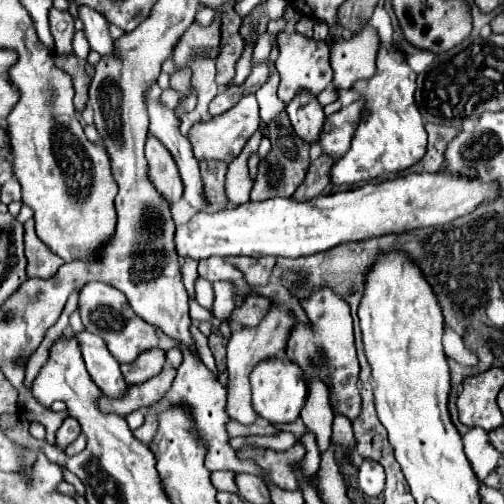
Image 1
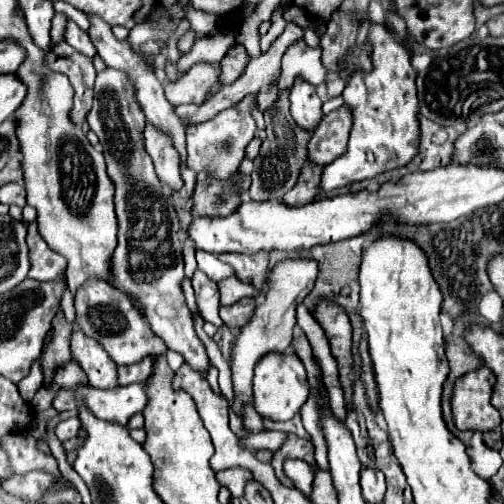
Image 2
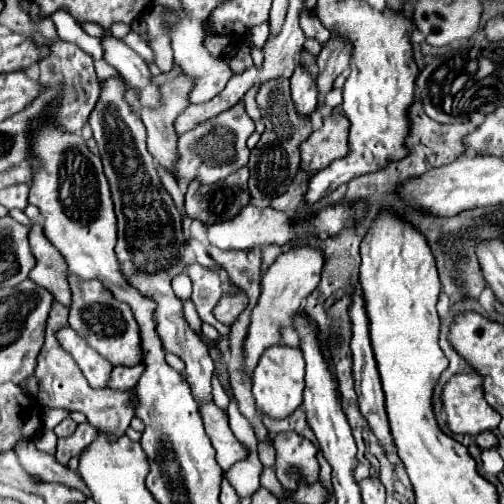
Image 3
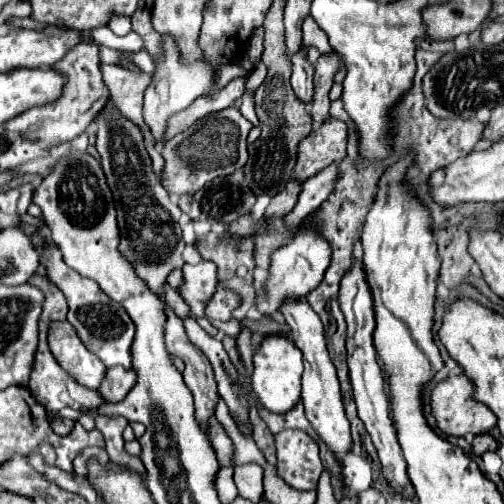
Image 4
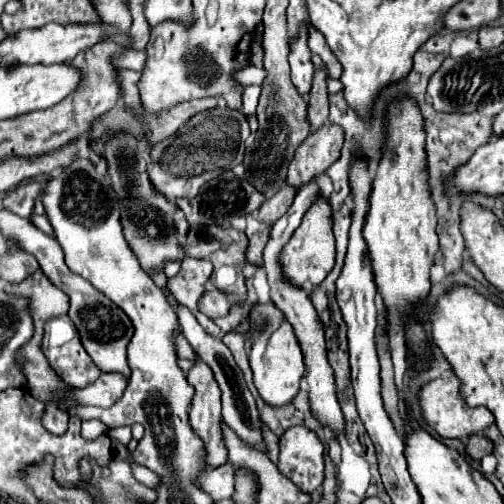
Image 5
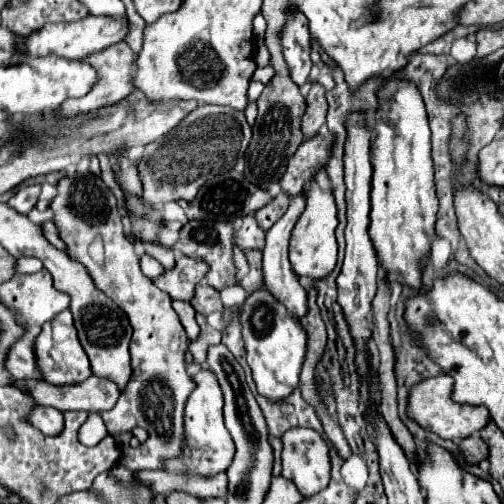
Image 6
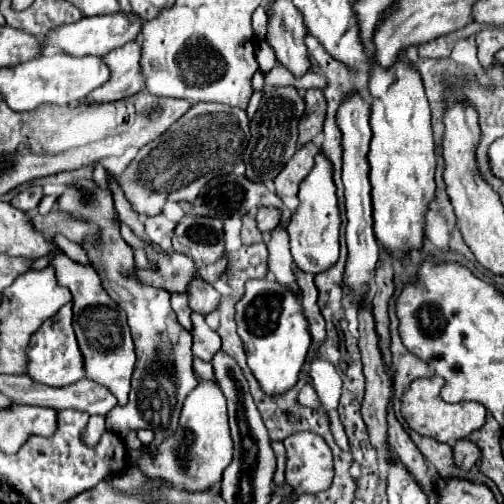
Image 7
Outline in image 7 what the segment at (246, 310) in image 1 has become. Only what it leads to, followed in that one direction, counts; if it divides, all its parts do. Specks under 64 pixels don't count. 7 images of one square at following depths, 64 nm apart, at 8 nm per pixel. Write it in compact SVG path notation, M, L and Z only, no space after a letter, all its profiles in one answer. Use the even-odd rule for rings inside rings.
M192 278L188 288L186 288L186 294L188 294L188 302L190 302L190 308L194 312L200 312L200 314L210 314L218 302L220 302L220 294L208 284L204 282L202 278Z

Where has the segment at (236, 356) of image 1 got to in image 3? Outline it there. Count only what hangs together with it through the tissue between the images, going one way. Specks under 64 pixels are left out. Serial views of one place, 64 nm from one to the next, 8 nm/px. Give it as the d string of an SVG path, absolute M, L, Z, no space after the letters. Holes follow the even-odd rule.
M304 244L304 246L294 246L288 252L282 252L274 260L274 264L266 270L260 282L262 292L260 292L258 304L252 310L252 322L250 322L250 330L248 330L246 344L244 344L246 372L252 372L256 368L258 358L268 346L282 344L280 328L292 326L292 318L298 314L302 300L318 286L322 266L324 266L324 254L320 252L320 248L312 248Z

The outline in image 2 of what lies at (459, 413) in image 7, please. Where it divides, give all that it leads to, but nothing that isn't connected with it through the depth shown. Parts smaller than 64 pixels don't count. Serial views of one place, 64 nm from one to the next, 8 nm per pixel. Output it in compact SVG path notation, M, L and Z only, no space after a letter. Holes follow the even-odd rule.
M476 368L454 382L452 416L458 430L486 432L500 426L500 412L490 404L492 386L488 368Z

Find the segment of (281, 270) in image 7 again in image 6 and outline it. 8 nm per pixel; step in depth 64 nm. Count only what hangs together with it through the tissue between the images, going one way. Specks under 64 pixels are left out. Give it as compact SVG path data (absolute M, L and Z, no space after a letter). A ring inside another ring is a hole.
M298 194L294 198L294 202L290 204L290 208L286 210L286 214L266 232L266 246L264 246L264 286L280 300L286 304L286 308L290 312L294 312L300 320L304 320L308 306L306 306L306 290L300 286L298 276L292 272L292 264L288 260L288 240L290 240L290 232L298 220L298 216L304 210L304 196Z

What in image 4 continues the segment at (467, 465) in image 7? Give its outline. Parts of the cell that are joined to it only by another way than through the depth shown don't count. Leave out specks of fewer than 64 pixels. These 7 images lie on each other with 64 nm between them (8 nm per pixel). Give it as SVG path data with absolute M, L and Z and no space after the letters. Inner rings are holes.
M478 434L472 442L472 454L482 456L484 452L494 452L498 448L498 442L490 434Z

